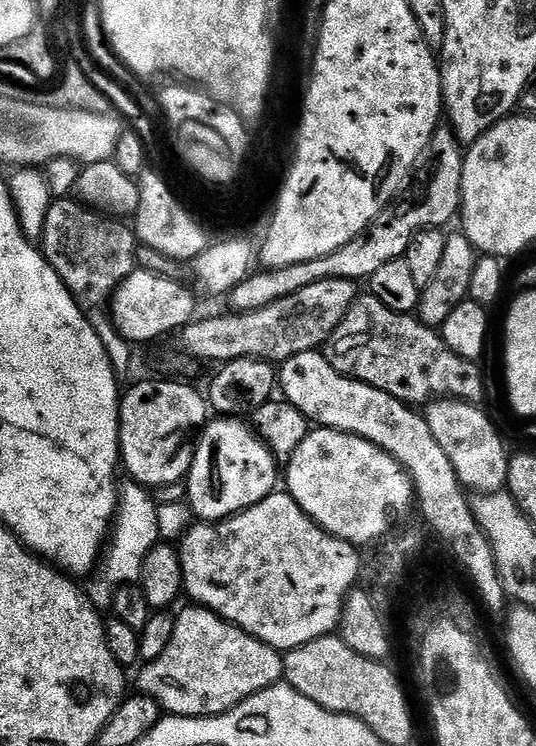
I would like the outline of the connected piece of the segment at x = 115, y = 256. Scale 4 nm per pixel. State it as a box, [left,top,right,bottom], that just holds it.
[42,198,140,299]

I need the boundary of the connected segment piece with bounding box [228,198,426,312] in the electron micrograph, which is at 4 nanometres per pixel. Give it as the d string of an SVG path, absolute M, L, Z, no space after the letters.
M411 198L404 199L399 201L400 209L397 210L396 217L388 224L388 237L384 240L384 249L377 256L372 256L372 244L368 241L369 237L367 235L358 236L338 251L317 260L295 263L294 266L267 269L260 274L256 272L249 275L247 280L229 293L228 299L233 305L231 307L238 312L260 309L282 297L298 294L302 289L322 279L341 278L355 282L367 281L386 262L401 259L413 244L415 237L426 229L426 218L418 212L418 204L415 204Z

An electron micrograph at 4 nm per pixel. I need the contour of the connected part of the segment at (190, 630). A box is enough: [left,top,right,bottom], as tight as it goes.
[137,606,284,716]

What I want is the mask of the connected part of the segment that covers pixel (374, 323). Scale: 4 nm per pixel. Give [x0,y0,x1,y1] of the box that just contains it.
[330,294,484,406]

